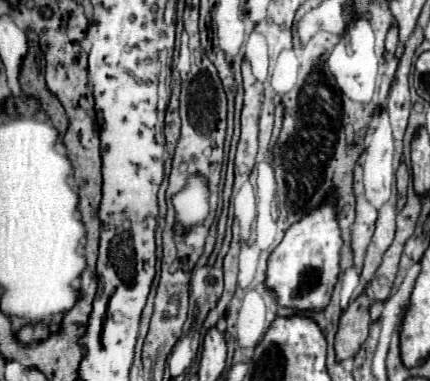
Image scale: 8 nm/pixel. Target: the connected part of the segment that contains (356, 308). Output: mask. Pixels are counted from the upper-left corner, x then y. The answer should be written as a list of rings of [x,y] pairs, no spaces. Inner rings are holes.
[[[363,292],[357,296],[341,316],[339,330],[335,336],[335,354],[337,360],[345,360],[357,354],[359,346],[365,342],[371,320],[369,320],[369,296]]]

